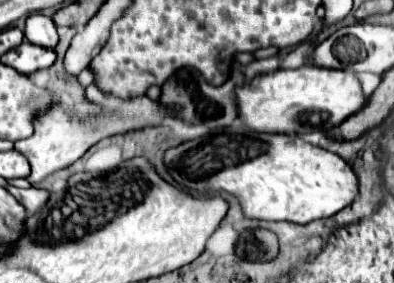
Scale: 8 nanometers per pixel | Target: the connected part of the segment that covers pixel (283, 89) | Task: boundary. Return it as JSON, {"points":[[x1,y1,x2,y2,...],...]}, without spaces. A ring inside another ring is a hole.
{"points":[[304,65,298,69,276,69,244,81,234,89,234,101,238,117,252,131,302,135,336,129,352,113,364,107,366,97,356,75,330,67]]}

